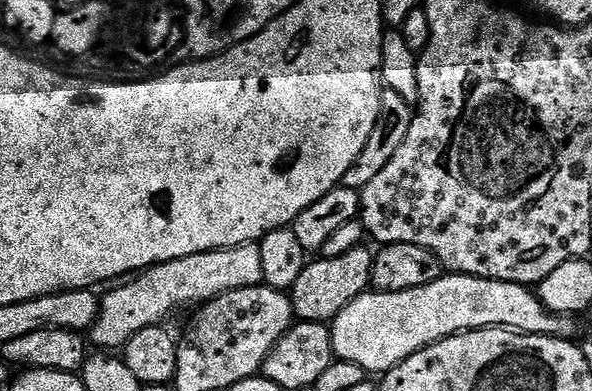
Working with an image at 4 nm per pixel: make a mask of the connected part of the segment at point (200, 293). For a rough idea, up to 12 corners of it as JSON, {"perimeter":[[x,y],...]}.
{"perimeter":[[258,243],[157,263],[106,291],[88,332],[125,348],[173,311],[259,286]]}

